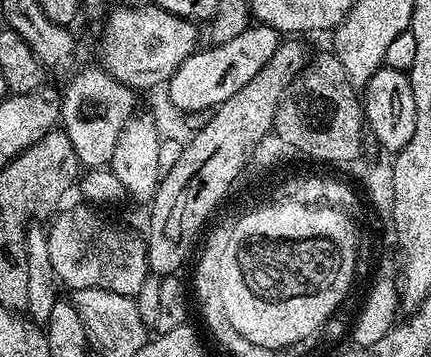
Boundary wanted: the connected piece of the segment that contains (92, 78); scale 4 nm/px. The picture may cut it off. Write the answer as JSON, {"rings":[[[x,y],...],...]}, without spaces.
{"rings":[[[103,67],[84,69],[68,81],[60,102],[62,130],[73,143],[81,166],[100,167],[111,162],[118,135],[122,135],[124,124],[131,121],[136,109],[137,94],[114,79]]]}

